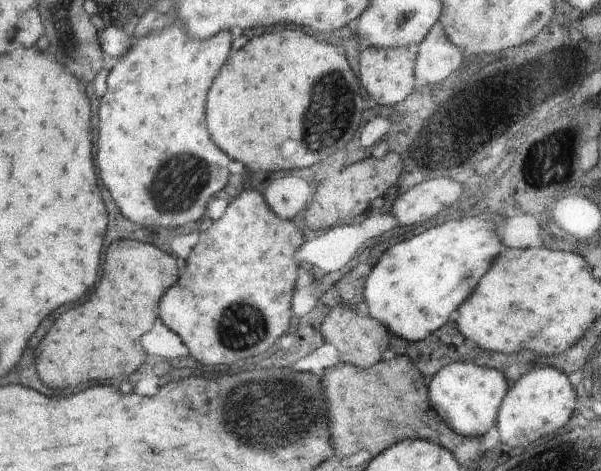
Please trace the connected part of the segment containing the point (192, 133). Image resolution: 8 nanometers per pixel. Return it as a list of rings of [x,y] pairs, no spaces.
[[[180,19],[164,21],[162,20],[159,25],[150,31],[146,36],[131,37],[131,45],[128,50],[118,59],[118,62],[108,75],[108,92],[102,96],[100,100],[100,108],[98,108],[98,114],[100,114],[100,128],[98,128],[98,168],[102,168],[102,182],[106,184],[106,188],[110,190],[116,206],[120,208],[120,212],[132,220],[132,222],[138,222],[138,224],[144,224],[144,226],[150,226],[150,228],[172,228],[177,230],[187,222],[196,222],[204,216],[204,212],[207,214],[207,204],[210,202],[210,198],[214,200],[214,194],[218,194],[222,189],[229,187],[232,174],[228,171],[228,164],[230,164],[230,158],[210,140],[208,132],[206,132],[206,118],[204,118],[204,112],[206,112],[206,94],[208,94],[208,88],[212,86],[212,80],[216,78],[218,70],[222,68],[222,64],[228,60],[228,54],[232,50],[232,42],[230,42],[230,32],[217,32],[214,36],[204,39],[195,39],[187,35],[187,30],[183,26],[183,22]]]

